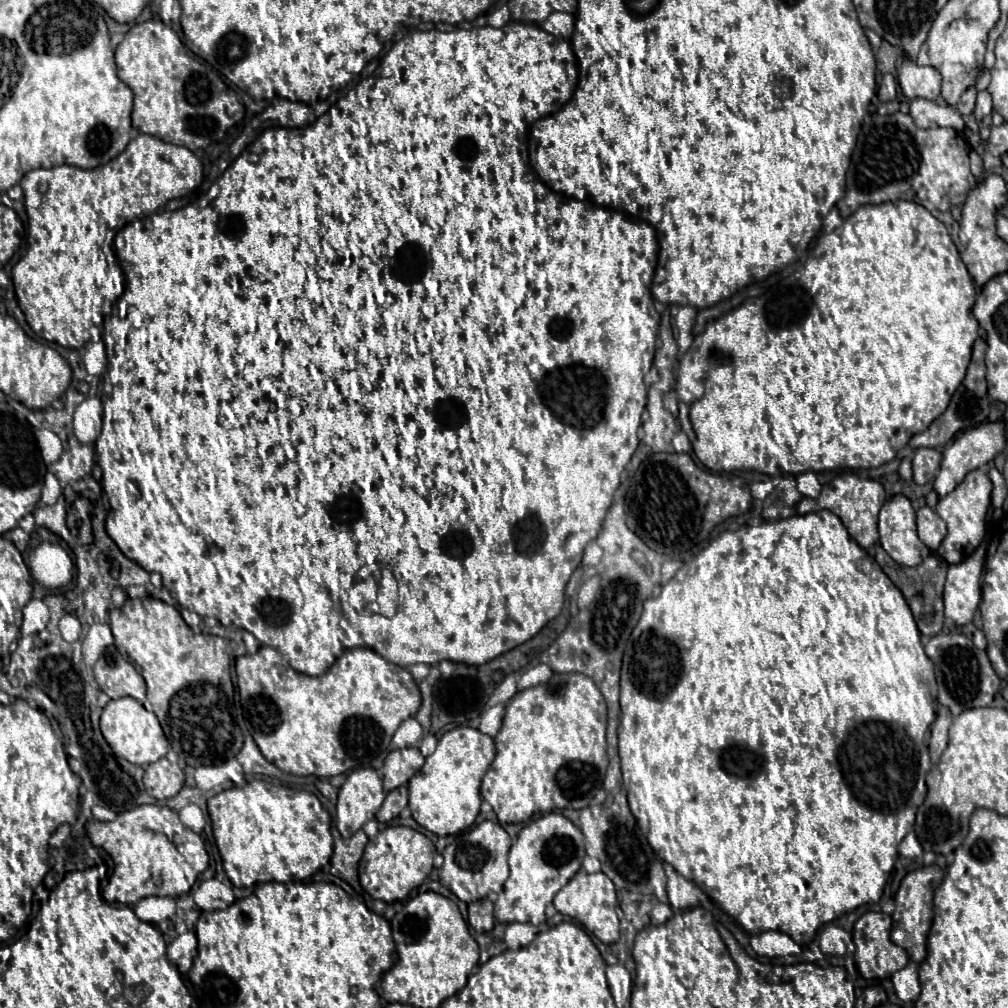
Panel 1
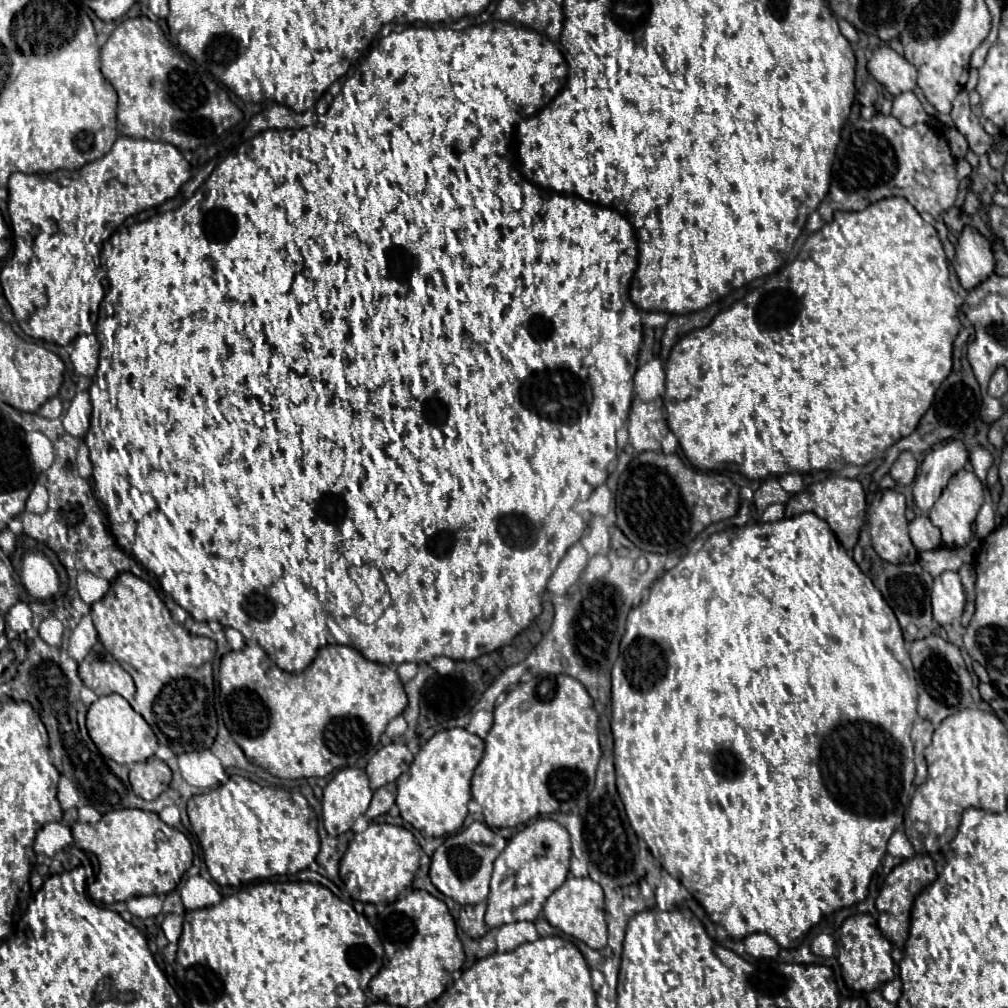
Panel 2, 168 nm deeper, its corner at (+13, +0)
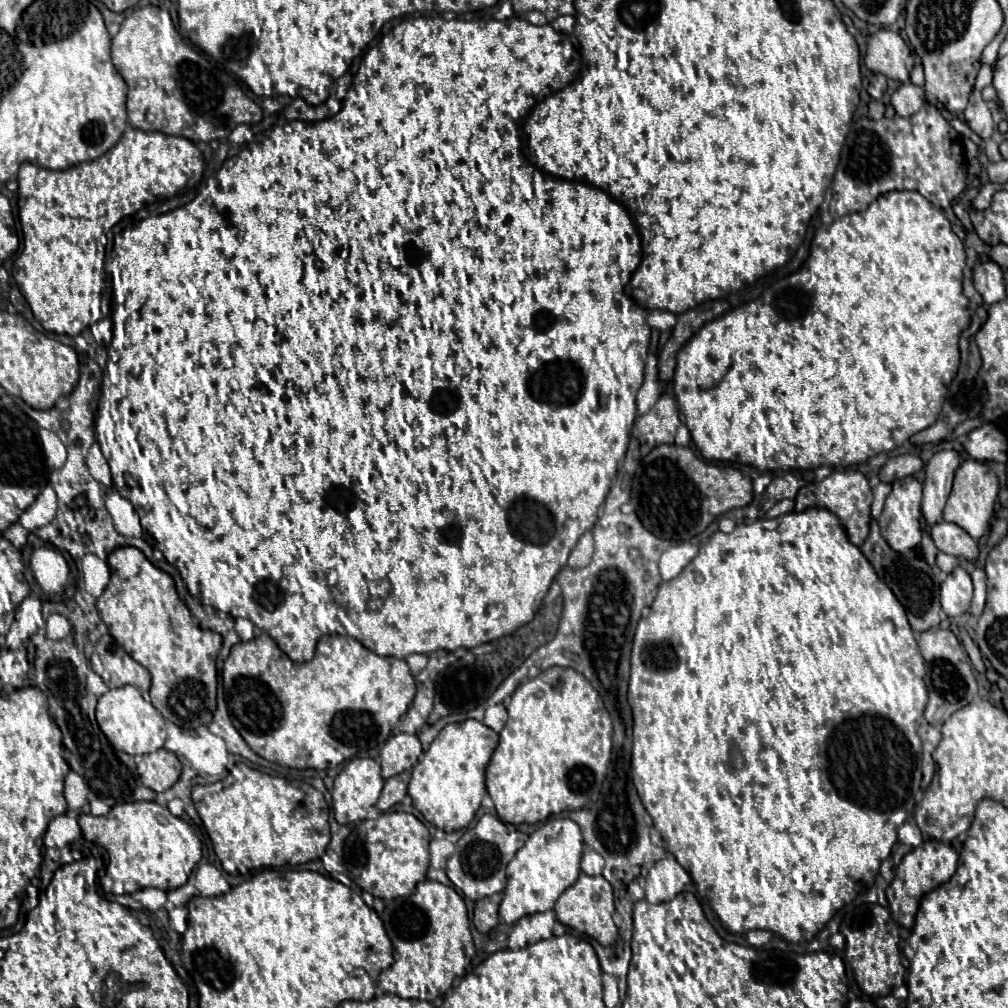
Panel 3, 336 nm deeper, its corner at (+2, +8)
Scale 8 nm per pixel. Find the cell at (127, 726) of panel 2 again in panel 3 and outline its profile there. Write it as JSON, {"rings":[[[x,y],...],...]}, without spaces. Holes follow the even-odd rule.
{"rings":[[[134,686],[112,688],[104,696],[100,696],[96,706],[96,720],[100,730],[106,734],[110,744],[116,751],[126,754],[150,754],[164,746],[166,730],[164,730],[164,716],[142,698],[142,692]]]}

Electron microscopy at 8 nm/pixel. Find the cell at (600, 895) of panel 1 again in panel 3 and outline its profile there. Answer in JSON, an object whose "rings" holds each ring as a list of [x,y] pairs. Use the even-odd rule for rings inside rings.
{"rings":[[[580,874],[576,884],[570,886],[558,900],[554,906],[556,918],[558,922],[562,922],[568,928],[574,928],[582,934],[588,934],[590,938],[598,940],[602,946],[612,946],[618,938],[618,930],[612,922],[612,914],[614,914],[614,894],[612,894],[612,886],[608,884],[608,880],[604,876],[588,876],[588,874]]]}

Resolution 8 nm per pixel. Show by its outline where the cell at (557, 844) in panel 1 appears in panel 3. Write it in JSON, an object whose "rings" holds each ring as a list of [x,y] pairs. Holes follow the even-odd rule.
{"rings":[[[550,818],[534,834],[530,834],[528,842],[516,852],[506,868],[508,882],[499,906],[500,920],[506,924],[514,924],[522,916],[552,910],[558,896],[576,882],[580,874],[582,850],[582,832],[570,818]]]}

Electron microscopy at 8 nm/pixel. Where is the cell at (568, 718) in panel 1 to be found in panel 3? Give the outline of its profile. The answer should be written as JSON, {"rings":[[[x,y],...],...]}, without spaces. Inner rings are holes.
{"rings":[[[554,666],[554,668],[548,668],[548,670],[540,672],[536,678],[524,680],[516,688],[516,692],[512,694],[510,702],[506,704],[506,710],[508,710],[508,722],[506,722],[504,730],[500,732],[500,744],[494,750],[492,760],[488,764],[488,770],[486,770],[486,788],[488,788],[490,798],[494,800],[496,812],[498,812],[498,818],[500,820],[510,822],[510,824],[538,824],[538,822],[544,822],[550,816],[560,814],[560,812],[580,810],[588,802],[592,802],[592,800],[598,798],[600,788],[602,788],[602,782],[606,778],[606,770],[608,770],[608,762],[610,762],[610,752],[612,752],[612,720],[610,720],[610,714],[604,708],[602,698],[598,696],[598,692],[592,688],[592,684],[580,672],[576,672],[572,668]]]}

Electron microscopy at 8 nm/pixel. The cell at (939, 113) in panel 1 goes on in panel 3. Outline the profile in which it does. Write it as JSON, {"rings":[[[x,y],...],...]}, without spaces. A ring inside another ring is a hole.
{"rings":[[[902,84],[894,96],[890,98],[890,104],[894,106],[898,116],[912,116],[916,114],[922,106],[924,106],[926,98],[924,98],[924,90],[916,84]]]}

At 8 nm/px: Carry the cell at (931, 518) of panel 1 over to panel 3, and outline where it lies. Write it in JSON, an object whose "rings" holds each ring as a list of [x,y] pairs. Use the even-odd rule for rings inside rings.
{"rings":[[[940,522],[936,526],[932,526],[932,540],[936,544],[938,550],[968,560],[968,562],[976,562],[978,560],[978,544],[976,540],[962,530],[960,526],[952,524],[952,522]]]}

